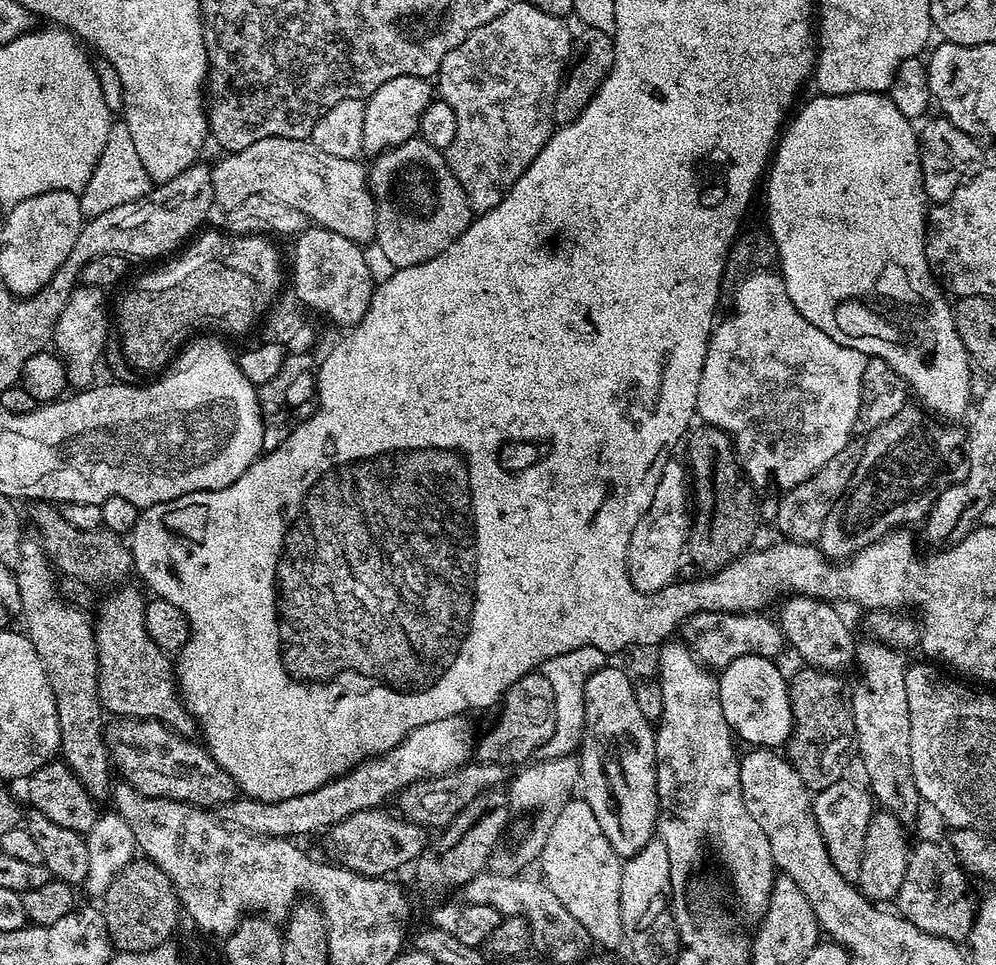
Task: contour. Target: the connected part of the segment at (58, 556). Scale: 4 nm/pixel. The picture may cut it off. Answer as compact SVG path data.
M34 500L27 505L28 512L38 530L40 547L44 549L57 573L67 579L88 585L89 589L112 590L123 585L124 580L134 572L132 550L125 537L119 532L111 532L103 526L82 530L72 526L62 518L62 514L47 500Z

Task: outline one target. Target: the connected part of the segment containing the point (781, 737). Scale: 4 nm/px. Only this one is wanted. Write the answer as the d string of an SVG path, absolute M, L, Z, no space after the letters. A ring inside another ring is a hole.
M743 656L734 658L734 662L730 662L730 666L726 666L719 673L722 714L726 714L726 722L732 727L733 733L739 739L741 736L748 746L776 750L787 745L788 737L792 734L794 721L788 697L788 680L780 673L780 668L776 663L775 659L767 656Z

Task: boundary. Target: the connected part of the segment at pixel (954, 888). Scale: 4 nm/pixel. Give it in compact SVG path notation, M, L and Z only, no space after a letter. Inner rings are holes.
M928 840L922 841L917 848L915 845L909 851L906 876L902 878L900 889L896 891L894 904L897 904L895 907L901 916L926 934L960 942L972 930L972 924L976 921L977 905L974 900L972 904L968 897L965 871L945 852Z

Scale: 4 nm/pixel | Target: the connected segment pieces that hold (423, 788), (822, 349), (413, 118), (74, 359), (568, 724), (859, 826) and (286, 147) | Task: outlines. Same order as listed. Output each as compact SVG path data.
M469 762L463 768L455 768L453 772L448 772L445 776L419 780L406 786L406 790L402 790L394 798L394 805L396 804L397 808L395 811L403 819L413 820L427 829L443 830L448 827L449 819L470 802L474 802L474 798L478 798L484 792L499 789L505 783L504 772L506 768L502 764Z
M775 271L753 272L745 275L741 280L744 281L736 288L736 305L733 306L732 313L713 327L712 337L708 339L706 362L702 366L702 382L698 382L696 416L703 423L722 430L730 437L732 445L736 447L736 459L740 461L740 466L753 488L763 490L768 484L768 475L772 475L773 482L780 487L780 490L787 490L806 482L806 478L818 474L818 470L822 470L822 466L826 466L826 462L830 462L830 458L834 458L834 454L838 454L838 450L845 448L853 439L862 390L862 370L866 370L869 357L858 350L850 350L850 346L842 346L834 342L830 334L822 334L818 326L806 322L806 318L802 318L802 314L794 310L794 302L790 302L790 294L786 294L783 276Z
M403 76L382 82L374 94L364 100L362 118L362 149L365 153L379 154L388 152L394 146L413 139L420 131L422 114L434 99L434 88L422 76Z
M81 283L70 294L66 306L62 309L52 335L52 344L68 372L68 383L73 389L83 390L97 379L96 363L104 356L104 343L110 332L109 293L96 285Z
M579 647L567 654L555 655L541 665L540 671L549 679L549 685L554 690L555 730L547 742L539 748L537 752L539 759L564 757L579 749L585 722L585 680L597 669L605 667L607 660L608 654L598 650L597 647Z
M845 778L834 782L834 786L826 786L826 790L815 793L812 809L818 822L818 830L826 842L826 850L830 854L830 862L838 869L838 874L849 882L859 881L862 866L862 846L866 842L866 826L870 826L870 818L874 811L874 801L867 787L859 788Z
M262 138L262 142L254 142L254 146L246 146L246 150L229 152L217 164L211 165L212 189L216 195L215 203L227 210L238 206L238 202L246 202L251 196L269 196L278 202L286 202L286 206L294 206L294 210L302 210L313 225L334 230L334 234L342 234L342 238L350 238L361 246L376 239L376 203L372 197L372 189L368 186L368 168L360 165L359 159L334 158L334 154L325 154L308 140L291 140L290 138Z

